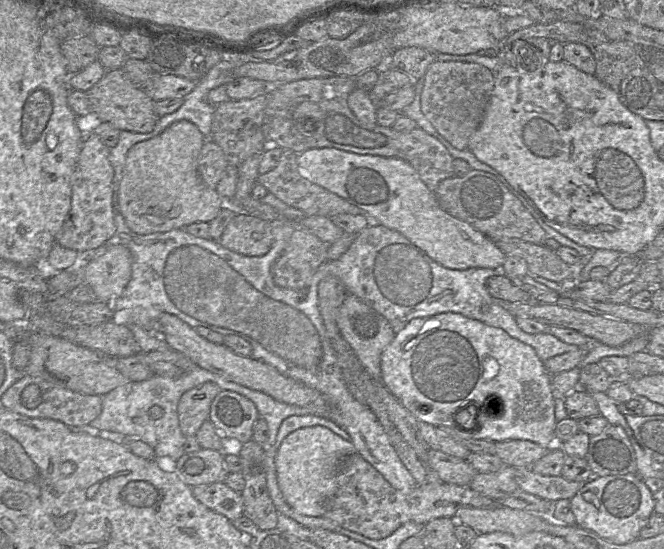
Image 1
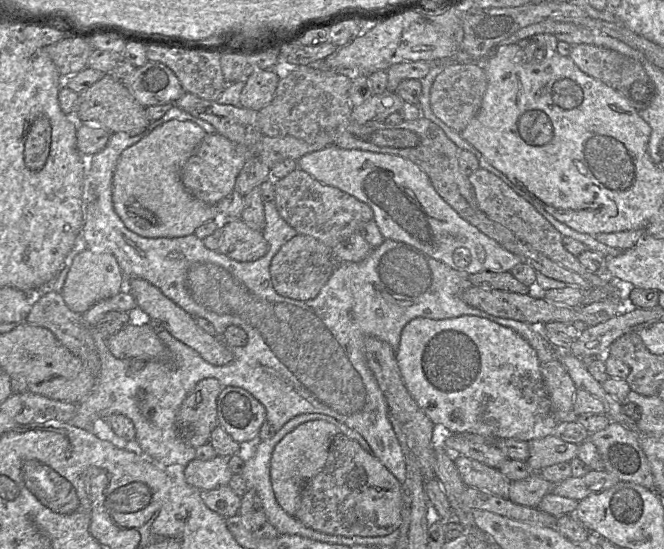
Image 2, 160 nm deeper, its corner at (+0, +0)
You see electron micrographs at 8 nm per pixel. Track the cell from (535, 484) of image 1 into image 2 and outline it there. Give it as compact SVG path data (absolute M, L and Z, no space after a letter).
M591 470L582 477L569 477L553 484L551 492L580 501L590 495L599 494L620 482L619 478L605 470Z

